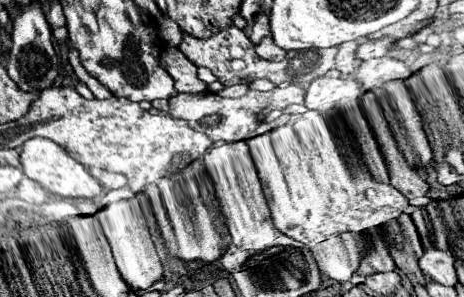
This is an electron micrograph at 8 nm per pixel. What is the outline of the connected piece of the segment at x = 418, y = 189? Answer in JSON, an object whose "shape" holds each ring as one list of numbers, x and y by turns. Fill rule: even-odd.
{"shape":[[371,91,365,93,363,99,361,99,361,105,363,105,363,113,365,113,375,137,377,137,381,153,385,157,389,177,391,177,391,185,397,191,401,191,407,199,425,195,429,191,429,185,419,175,419,171,405,161,405,157,403,157,403,153,401,153,401,149,399,149,399,145,397,145,397,141,395,141,395,137,389,129,389,123,385,119,383,109,379,107,375,95]]}

